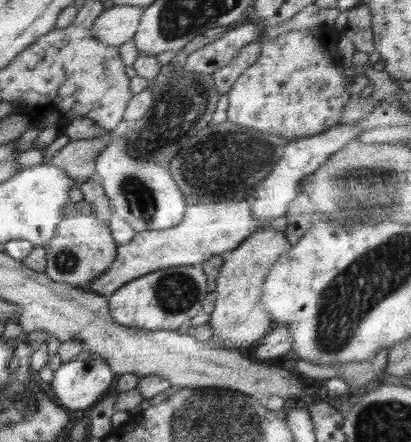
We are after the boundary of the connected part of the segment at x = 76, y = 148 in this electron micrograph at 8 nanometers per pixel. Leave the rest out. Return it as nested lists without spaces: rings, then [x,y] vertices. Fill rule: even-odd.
[[[107,134],[97,138],[70,140],[55,156],[44,162],[61,167],[68,177],[81,185],[94,173],[96,156],[111,139],[110,134]]]

